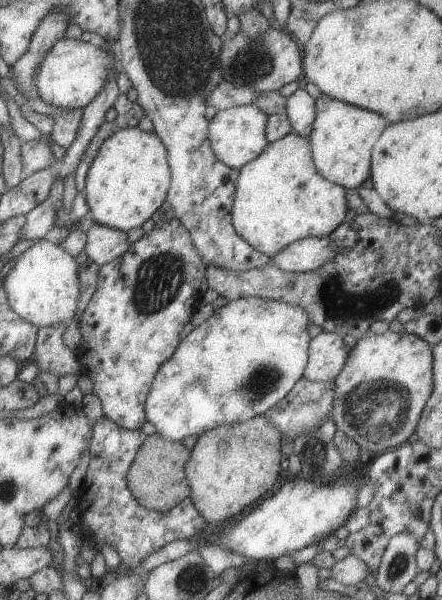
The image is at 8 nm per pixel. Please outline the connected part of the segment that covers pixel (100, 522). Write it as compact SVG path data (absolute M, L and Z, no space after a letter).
M102 416L91 425L91 438L89 443L89 464L84 474L84 484L80 486L75 499L77 500L76 511L78 512L78 525L82 524L87 529L87 535L81 539L84 543L88 537L96 543L96 551L104 543L109 544L118 554L120 562L132 571L147 556L156 552L167 543L181 539L189 539L204 527L207 527L205 520L194 508L190 497L185 498L181 503L172 507L168 512L156 512L141 507L132 497L126 482L126 473L129 466L134 461L134 456L138 451L146 435L140 430L127 430L110 421L108 417Z

